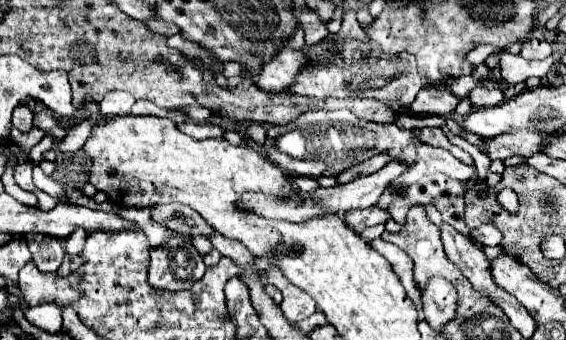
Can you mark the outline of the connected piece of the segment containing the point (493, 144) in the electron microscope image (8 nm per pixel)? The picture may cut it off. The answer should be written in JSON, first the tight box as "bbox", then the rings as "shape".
{"bbox":[482,131,550,161],"shape":[[[510,131],[504,135],[498,135],[494,139],[486,139],[482,153],[490,157],[490,161],[504,161],[512,155],[520,155],[524,159],[540,153],[538,143],[542,139],[548,139],[550,135],[542,135],[542,131]]]}

